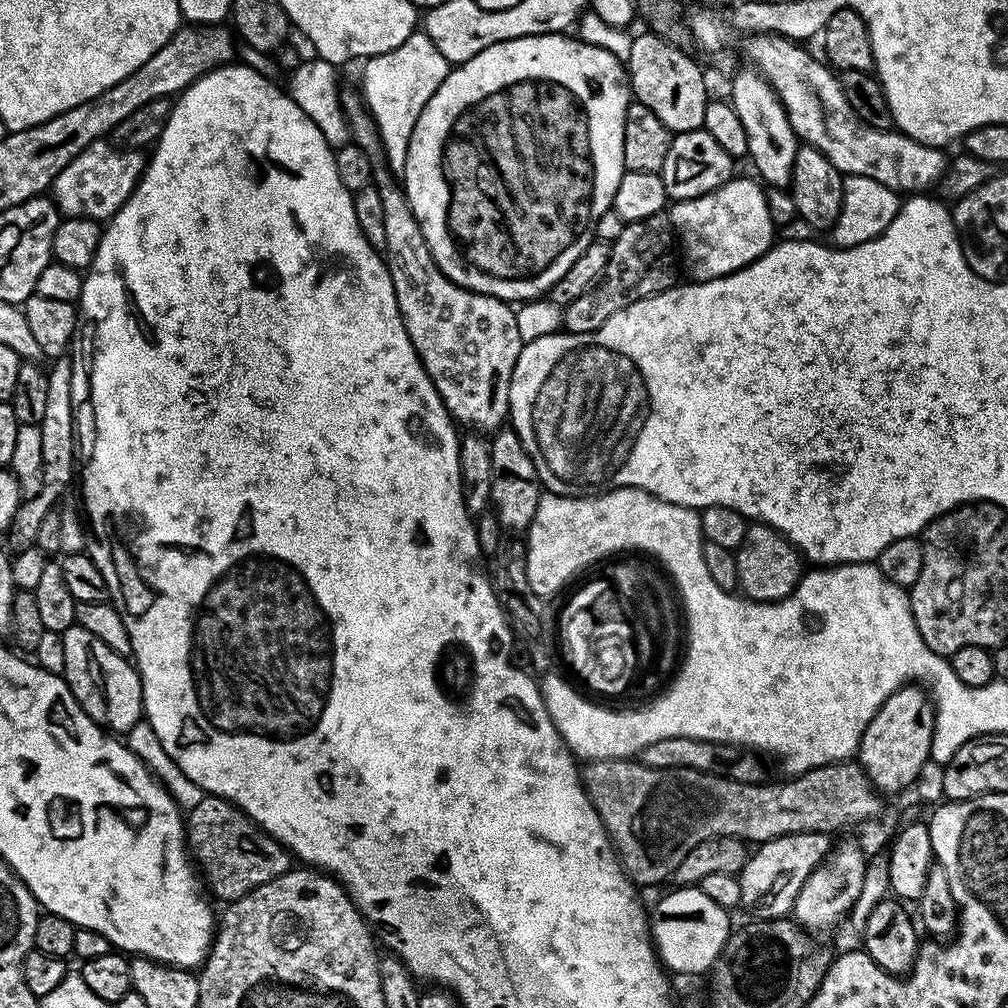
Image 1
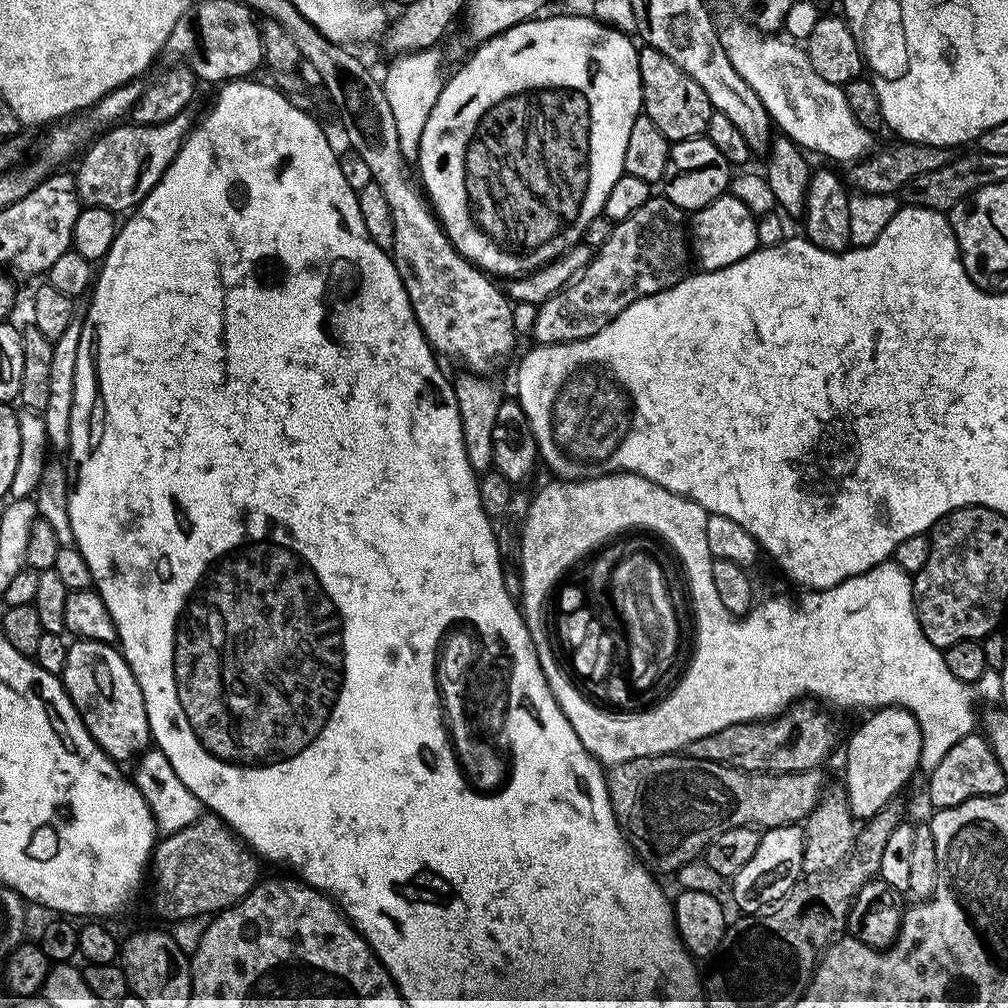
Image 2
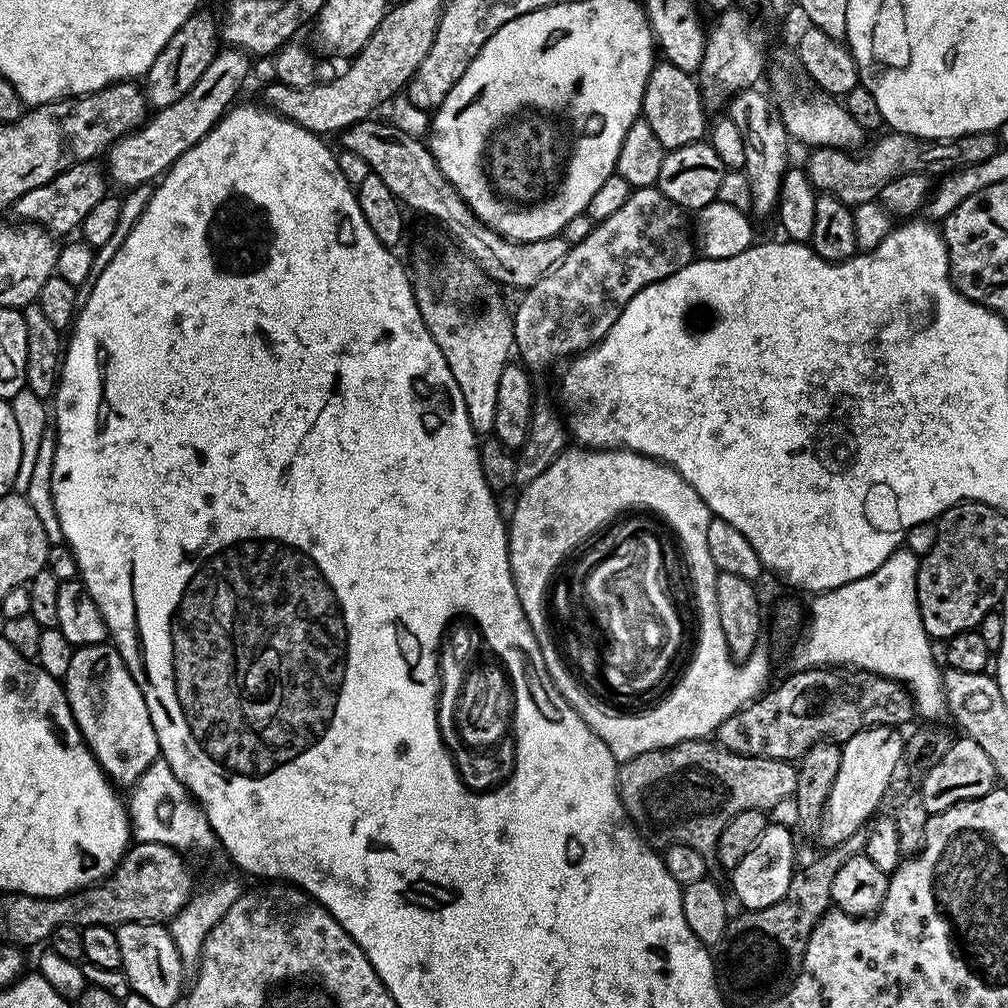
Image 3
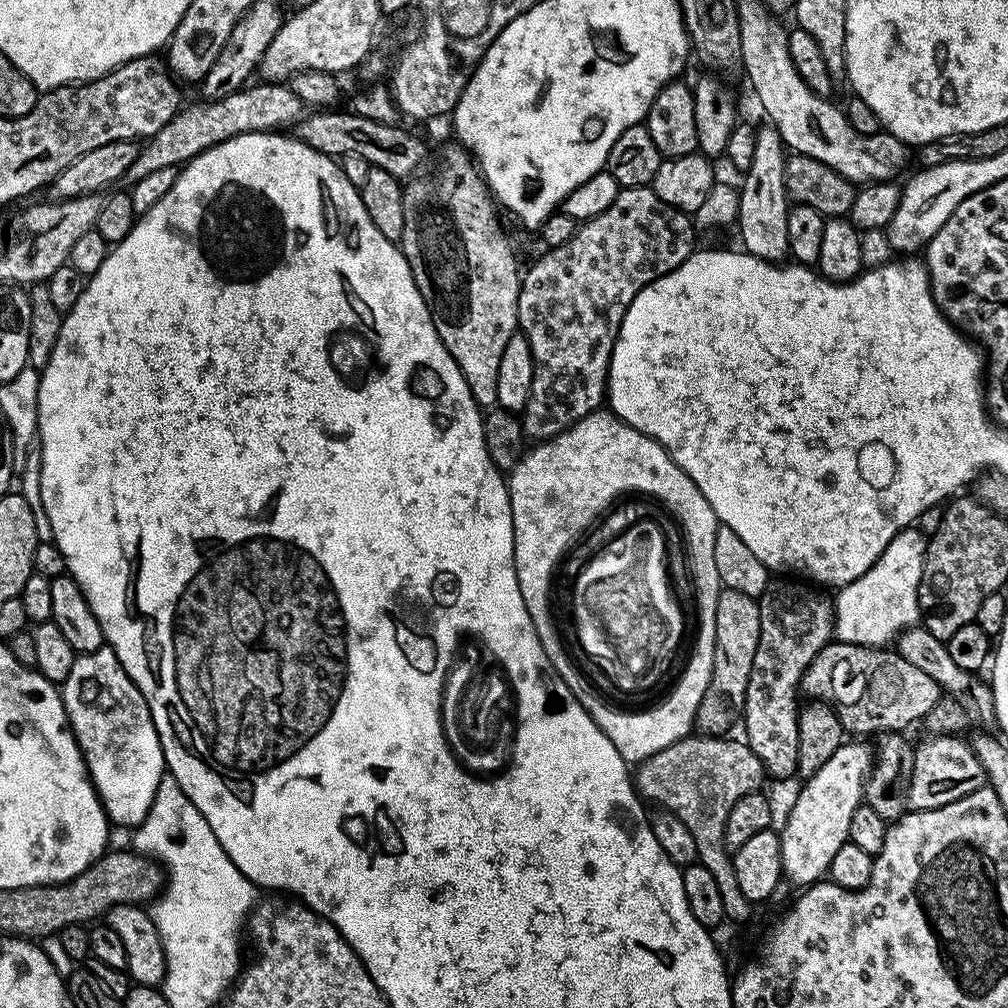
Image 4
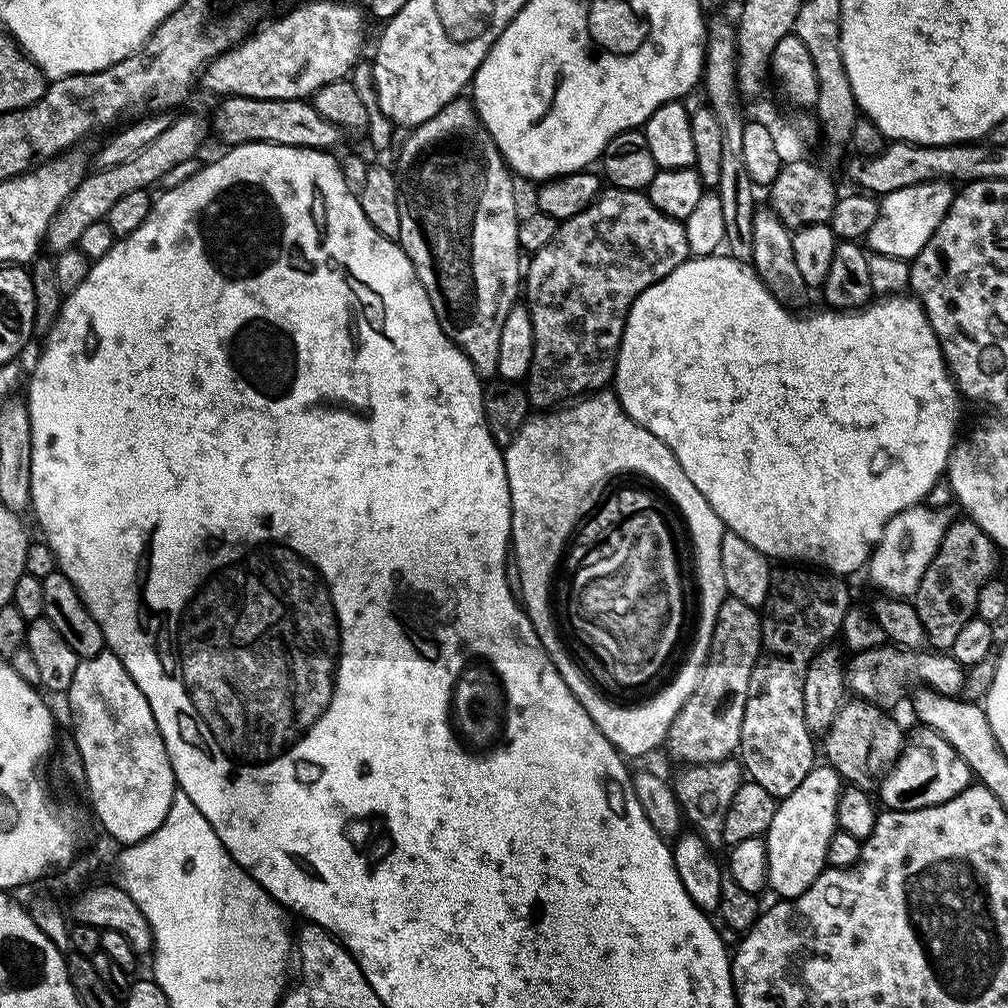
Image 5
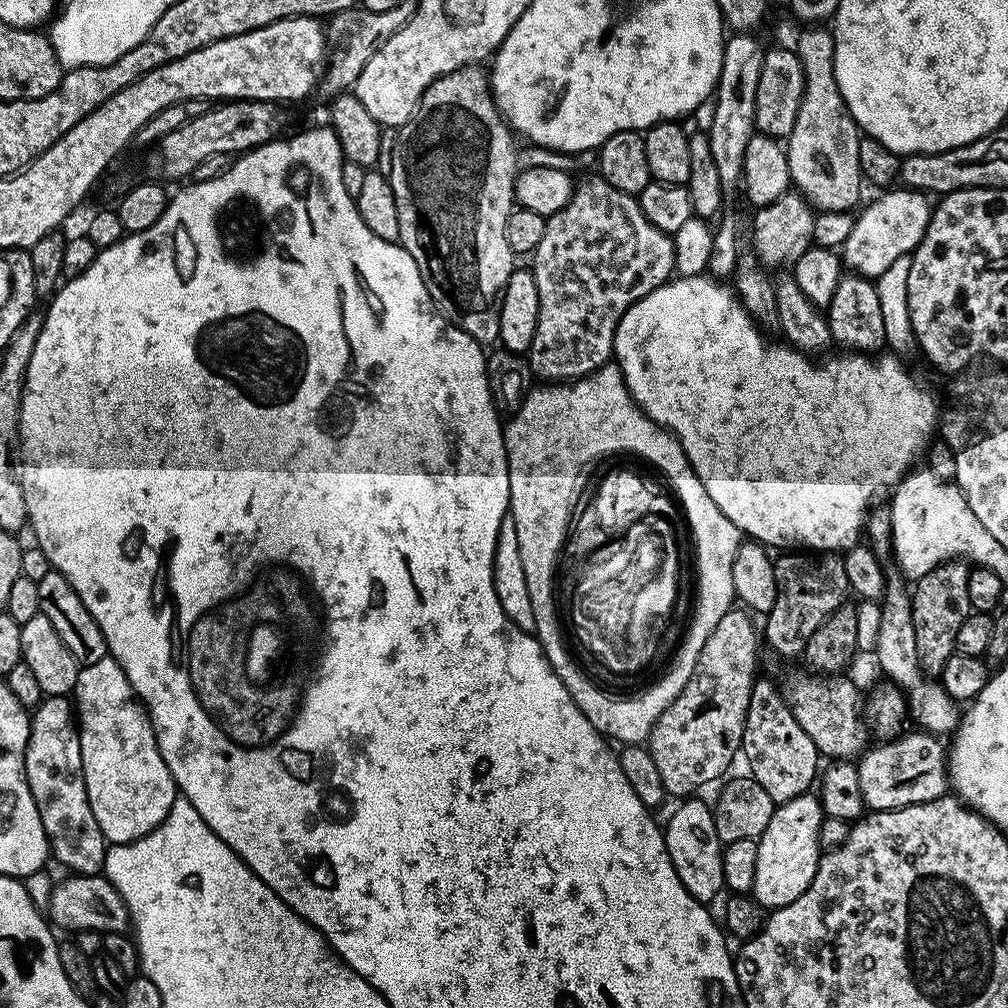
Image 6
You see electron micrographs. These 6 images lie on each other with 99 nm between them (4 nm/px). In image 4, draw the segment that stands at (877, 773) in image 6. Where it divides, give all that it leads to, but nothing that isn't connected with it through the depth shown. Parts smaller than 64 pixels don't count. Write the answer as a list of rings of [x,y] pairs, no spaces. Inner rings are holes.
[[[933,735],[912,754],[912,775],[908,778],[907,807],[941,808],[974,790],[985,787],[982,762],[974,754],[971,743],[959,735]]]

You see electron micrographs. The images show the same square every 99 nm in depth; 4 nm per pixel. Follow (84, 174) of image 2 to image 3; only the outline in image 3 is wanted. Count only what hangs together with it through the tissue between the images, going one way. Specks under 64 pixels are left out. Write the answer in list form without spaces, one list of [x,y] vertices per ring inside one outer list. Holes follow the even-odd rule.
[[[227,46],[219,49],[198,82],[186,90],[186,94],[182,94],[174,106],[159,109],[149,115],[139,128],[113,142],[106,153],[109,181],[129,190],[139,184],[152,184],[157,178],[163,177],[174,161],[196,145],[235,103],[234,98],[250,72],[250,62],[251,57],[240,49]]]

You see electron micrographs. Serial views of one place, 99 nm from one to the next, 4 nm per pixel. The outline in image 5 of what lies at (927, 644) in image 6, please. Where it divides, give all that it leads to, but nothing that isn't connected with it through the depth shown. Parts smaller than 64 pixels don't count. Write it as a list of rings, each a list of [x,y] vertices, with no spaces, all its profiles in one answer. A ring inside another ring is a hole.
[[[967,518],[949,523],[946,534],[938,546],[936,556],[930,562],[926,574],[914,597],[918,618],[925,628],[927,643],[936,650],[951,650],[954,638],[974,619],[978,590],[993,579],[998,549],[982,529]]]

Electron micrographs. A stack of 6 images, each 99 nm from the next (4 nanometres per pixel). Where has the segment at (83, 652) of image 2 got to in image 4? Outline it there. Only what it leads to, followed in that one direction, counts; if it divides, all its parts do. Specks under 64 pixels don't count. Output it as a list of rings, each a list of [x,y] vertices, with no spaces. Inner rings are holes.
[[[107,646],[77,655],[74,666],[70,666],[70,674],[64,679],[62,695],[68,722],[76,735],[84,765],[88,767],[88,776],[96,787],[104,812],[113,825],[121,824],[127,830],[135,829],[148,817],[154,794],[158,794],[158,786],[166,775],[162,742],[158,738],[146,698],[142,698],[138,686],[134,686],[118,662],[114,650]]]

